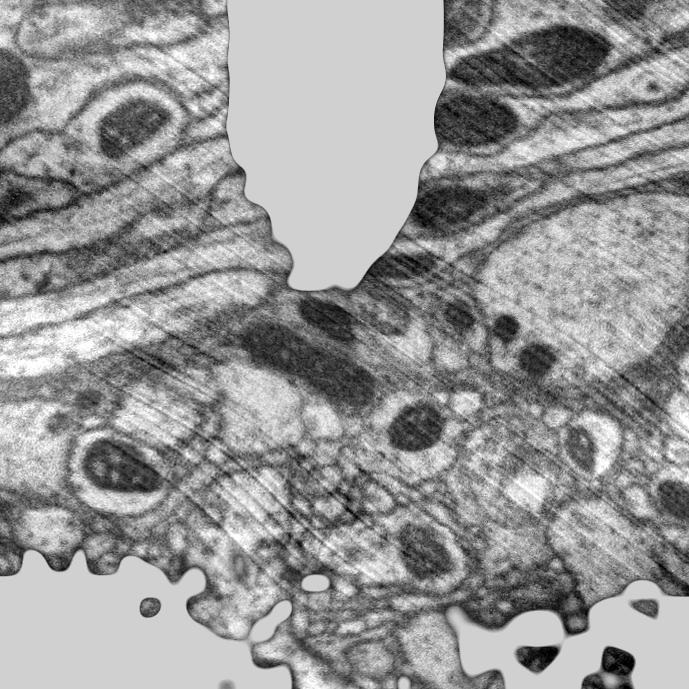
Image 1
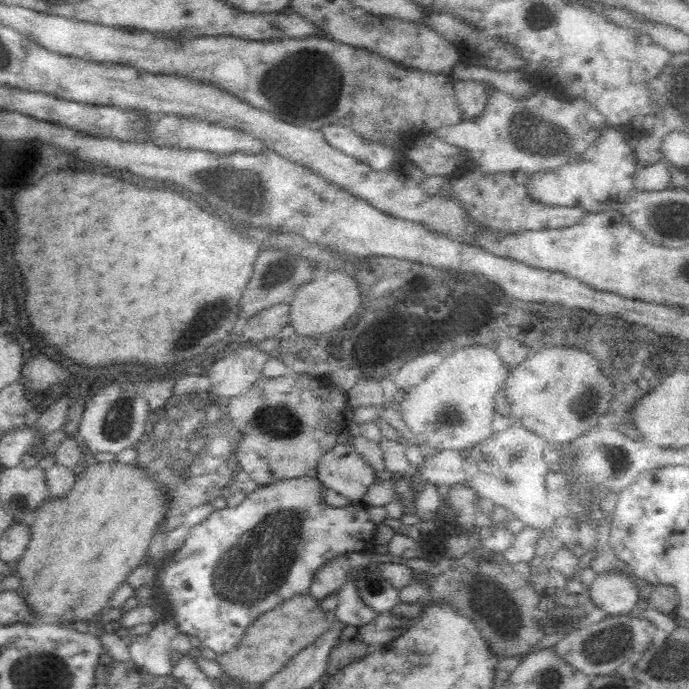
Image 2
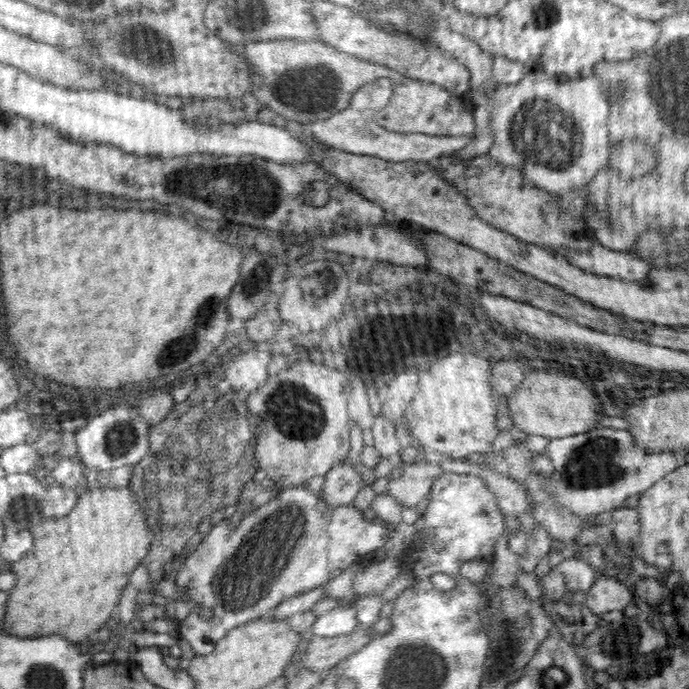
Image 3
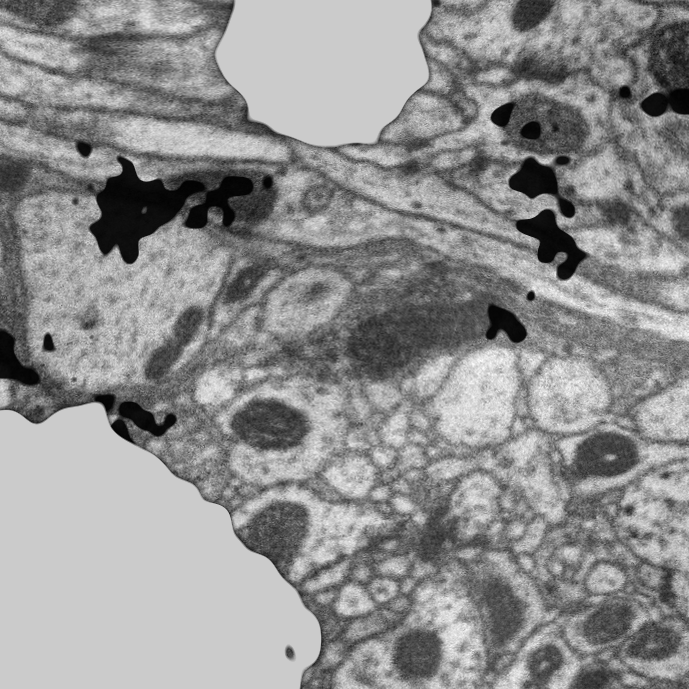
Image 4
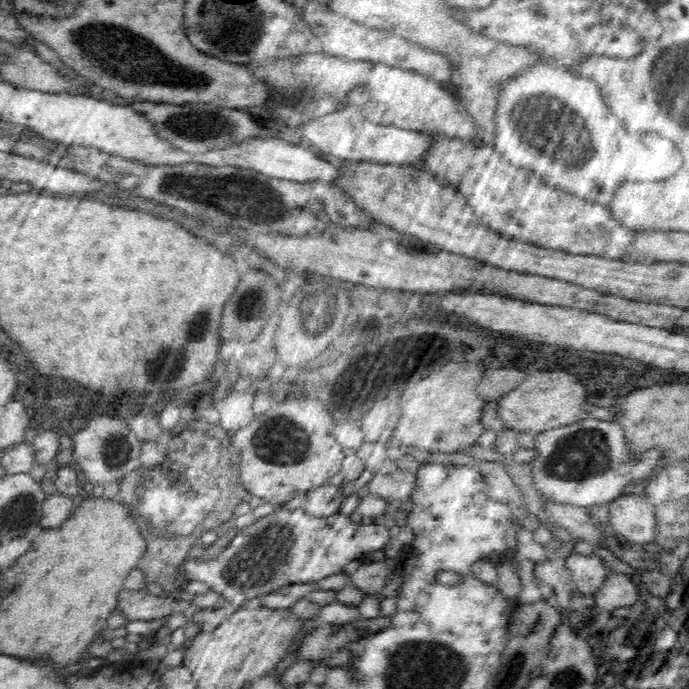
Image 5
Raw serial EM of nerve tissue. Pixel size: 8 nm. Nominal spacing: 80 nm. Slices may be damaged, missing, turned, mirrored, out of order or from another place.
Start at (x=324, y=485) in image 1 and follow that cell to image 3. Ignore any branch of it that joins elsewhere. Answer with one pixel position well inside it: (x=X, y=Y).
(x=413, y=485)

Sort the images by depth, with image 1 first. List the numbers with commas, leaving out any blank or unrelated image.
1, 5, 3, 4, 2

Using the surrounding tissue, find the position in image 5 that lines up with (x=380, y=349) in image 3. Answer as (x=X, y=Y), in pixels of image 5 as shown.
(x=373, y=369)

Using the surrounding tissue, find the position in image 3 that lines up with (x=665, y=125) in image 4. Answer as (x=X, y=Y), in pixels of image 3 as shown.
(x=652, y=152)

